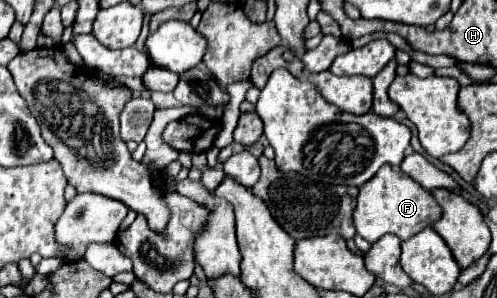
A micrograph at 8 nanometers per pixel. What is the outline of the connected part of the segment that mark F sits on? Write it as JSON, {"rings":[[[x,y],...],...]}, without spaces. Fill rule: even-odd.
{"rings":[[[382,166],[382,170],[378,170],[378,174],[366,182],[366,186],[360,186],[354,208],[354,226],[356,232],[368,242],[376,242],[384,234],[396,234],[400,240],[408,240],[438,220],[440,214],[442,210],[428,190],[424,190],[404,172],[394,170],[392,166]]]}

